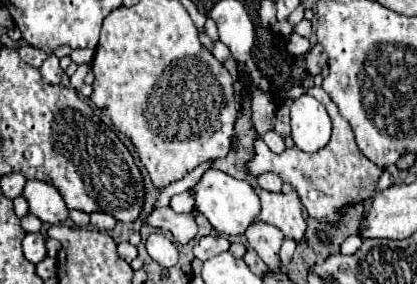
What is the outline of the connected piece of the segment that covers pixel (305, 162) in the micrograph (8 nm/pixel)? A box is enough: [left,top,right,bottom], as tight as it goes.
[248,87,382,221]

